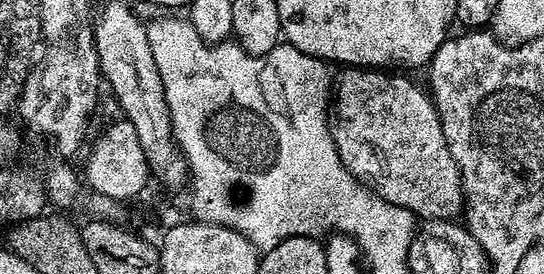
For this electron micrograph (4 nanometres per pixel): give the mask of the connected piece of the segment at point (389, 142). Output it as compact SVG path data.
M346 67L345 72L335 80L335 108L337 104L337 116L332 117L331 131L333 141L337 147L339 158L345 164L345 169L360 180L366 188L377 193L387 202L391 202L395 206L405 208L408 212L413 213L414 217L420 218L422 221L428 220L452 220L456 221L462 215L465 206L465 192L461 189L461 175L457 169L455 158L451 158L451 150L447 146L447 138L443 134L443 126L439 122L439 114L437 113L437 105L433 103L430 93L424 87L421 88L417 84L412 84L408 80L408 75L394 74L389 70L374 70L372 68L354 68Z

